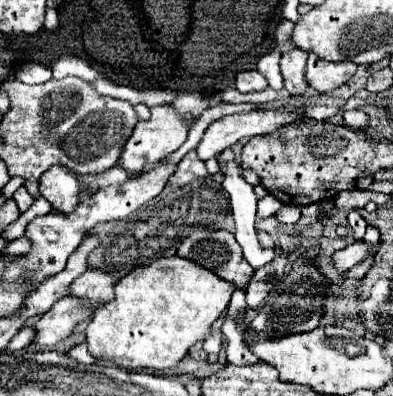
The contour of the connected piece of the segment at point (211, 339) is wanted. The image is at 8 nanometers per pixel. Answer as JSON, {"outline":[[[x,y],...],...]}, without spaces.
{"outline":[[[221,333],[209,335],[209,337],[205,339],[205,343],[203,343],[203,351],[205,351],[207,355],[217,355],[219,349],[221,349]]]}

